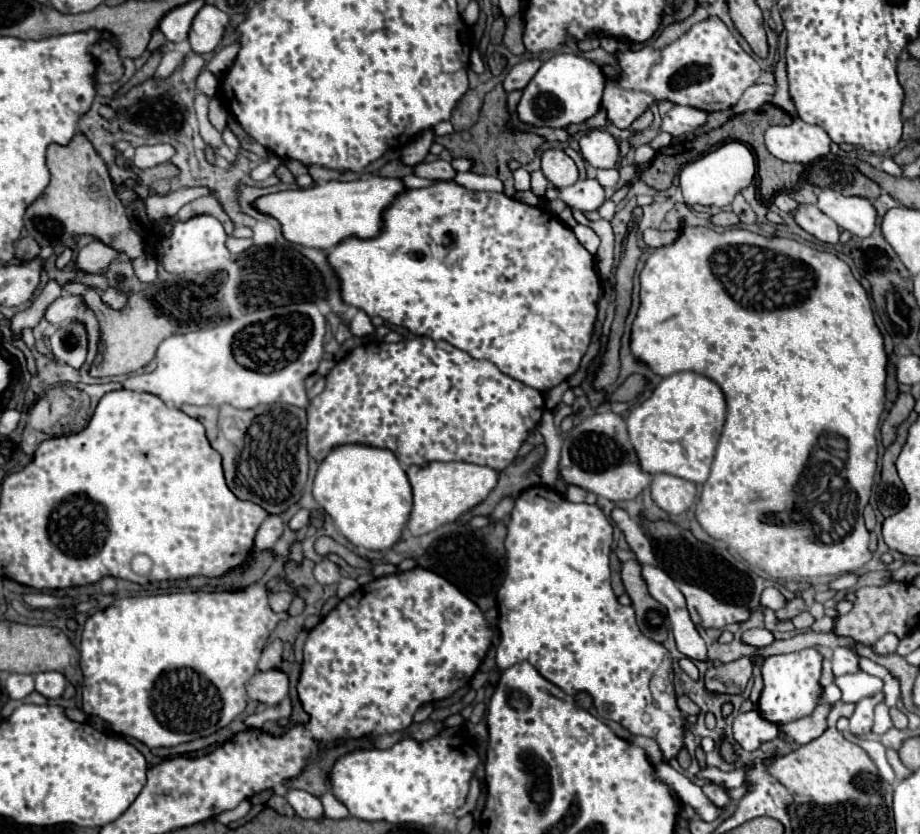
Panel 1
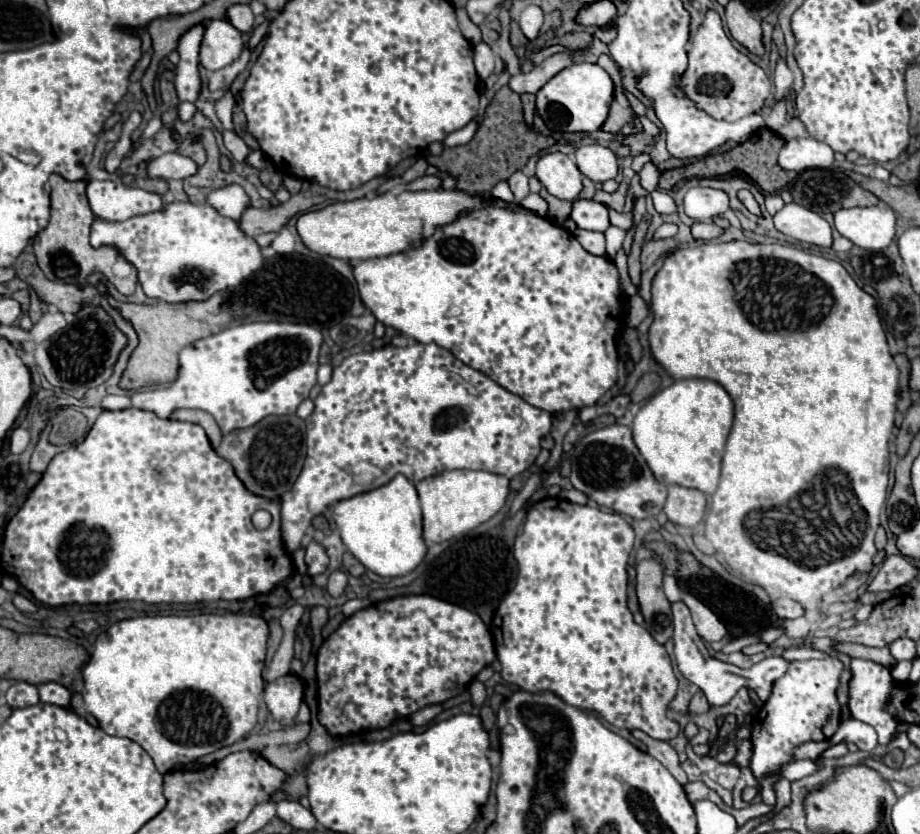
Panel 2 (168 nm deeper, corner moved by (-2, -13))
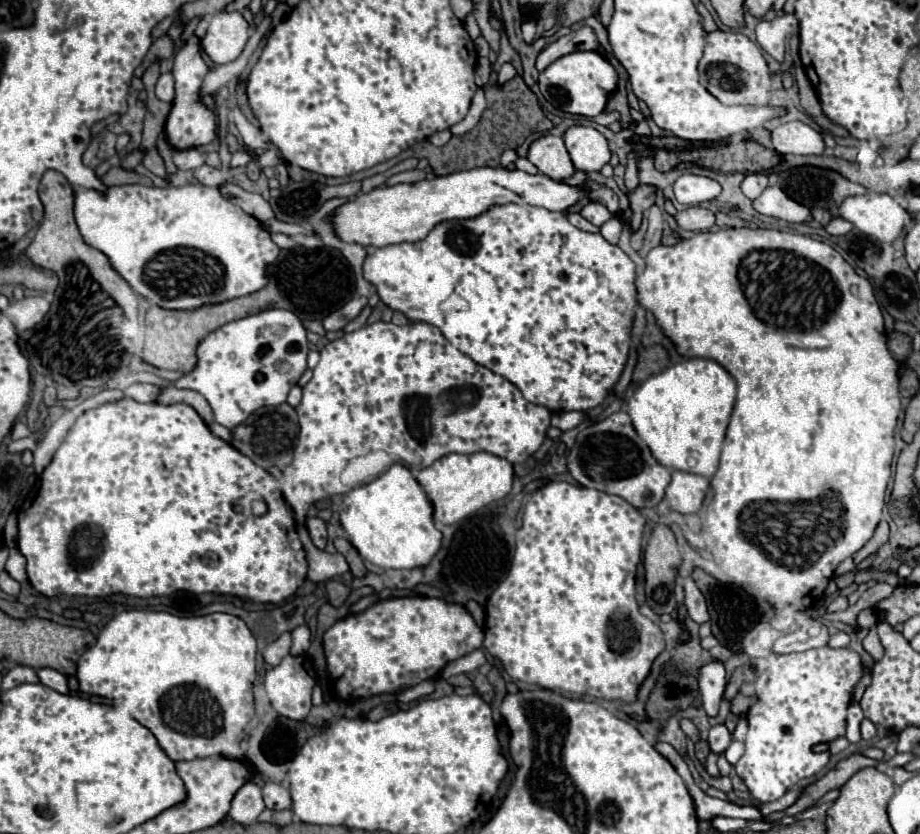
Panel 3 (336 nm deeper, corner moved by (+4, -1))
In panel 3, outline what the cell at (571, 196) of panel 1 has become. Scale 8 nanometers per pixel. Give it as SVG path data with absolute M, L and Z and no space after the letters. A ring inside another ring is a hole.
M591 202L591 204L587 204L587 206L581 210L581 216L583 216L585 220L589 220L591 224L601 226L601 224L605 224L605 222L611 218L611 212L609 212L603 204Z

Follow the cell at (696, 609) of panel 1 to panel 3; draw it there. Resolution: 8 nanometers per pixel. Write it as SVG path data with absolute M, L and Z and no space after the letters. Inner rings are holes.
M685 578L683 588L685 588L685 606L687 606L687 612L689 612L689 618L695 620L697 624L709 622L709 612L707 612L705 598L699 592L699 588L695 586L695 582L691 578Z

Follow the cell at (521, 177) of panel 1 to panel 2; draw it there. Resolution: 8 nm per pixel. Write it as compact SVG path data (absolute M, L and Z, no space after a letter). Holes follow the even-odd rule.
M513 172L511 178L507 180L509 188L515 196L515 200L523 200L529 194L529 184L527 184L527 176L523 172Z

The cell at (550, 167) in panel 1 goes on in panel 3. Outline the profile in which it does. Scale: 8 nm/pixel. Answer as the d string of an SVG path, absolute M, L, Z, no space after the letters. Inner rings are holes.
M553 134L537 138L531 144L527 158L539 168L541 174L549 176L551 180L567 180L575 172L563 138Z

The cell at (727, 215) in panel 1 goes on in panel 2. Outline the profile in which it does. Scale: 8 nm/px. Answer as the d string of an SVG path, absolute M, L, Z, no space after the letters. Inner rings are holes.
M693 222L691 234L693 234L695 240L701 242L701 240L715 240L715 238L719 238L723 234L723 230L717 224L713 224L713 222Z

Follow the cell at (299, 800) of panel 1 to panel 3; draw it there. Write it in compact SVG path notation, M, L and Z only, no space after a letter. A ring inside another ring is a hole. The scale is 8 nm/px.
M267 782L263 786L263 798L265 798L265 806L269 810L287 810L291 808L291 794L275 782Z

